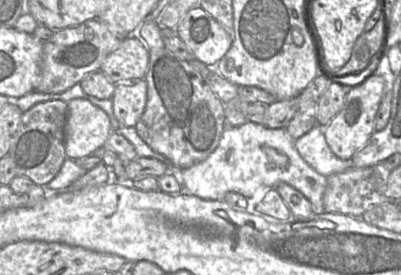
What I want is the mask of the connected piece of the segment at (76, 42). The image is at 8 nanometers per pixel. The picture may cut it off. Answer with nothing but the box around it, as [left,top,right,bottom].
[36,19,126,93]

